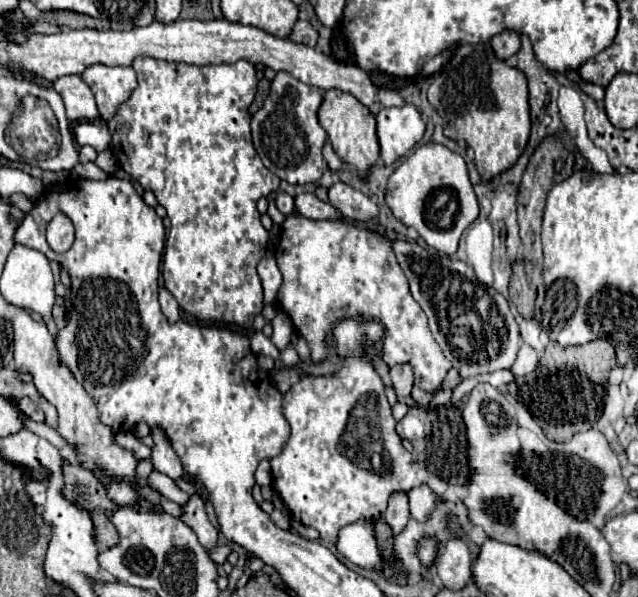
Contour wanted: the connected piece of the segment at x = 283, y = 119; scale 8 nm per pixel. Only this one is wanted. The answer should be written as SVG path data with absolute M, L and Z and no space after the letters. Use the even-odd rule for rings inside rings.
M277 72L271 80L271 90L265 104L251 120L253 144L263 164L289 184L311 184L321 178L327 164L321 156L327 132L317 120L317 110L323 102L323 90L303 84L287 72Z

